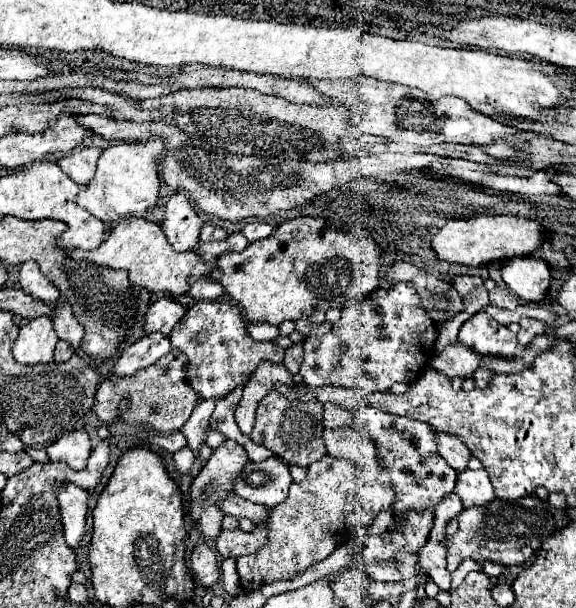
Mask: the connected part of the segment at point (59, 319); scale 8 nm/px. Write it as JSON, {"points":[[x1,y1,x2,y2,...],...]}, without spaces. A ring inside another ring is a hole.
{"points":[[61,303,53,307,53,327,59,339,65,339,73,345,73,349,79,349,79,343,83,339,83,327,73,317,69,303]]}

